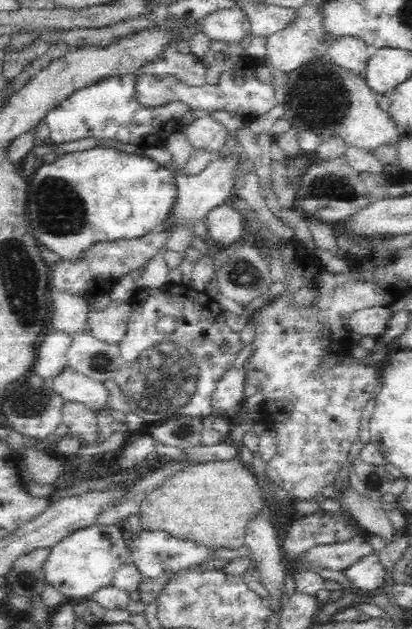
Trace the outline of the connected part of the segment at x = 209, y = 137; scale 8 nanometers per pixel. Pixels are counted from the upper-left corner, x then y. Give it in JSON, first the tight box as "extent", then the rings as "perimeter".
{"extent":[181,114,228,152],"perimeter":[[[210,114],[196,117],[188,125],[181,125],[181,130],[193,147],[205,147],[214,152],[228,137],[227,129]]]}

